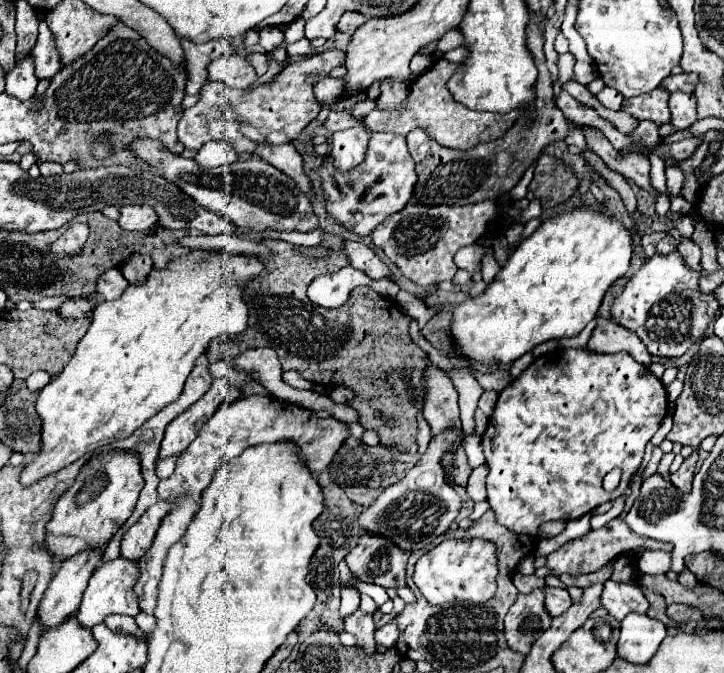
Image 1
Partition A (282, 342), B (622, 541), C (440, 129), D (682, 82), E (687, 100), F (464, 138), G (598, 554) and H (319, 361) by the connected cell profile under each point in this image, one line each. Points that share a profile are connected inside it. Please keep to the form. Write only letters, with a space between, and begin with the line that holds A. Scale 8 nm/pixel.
A H
B G
C F
D
E

